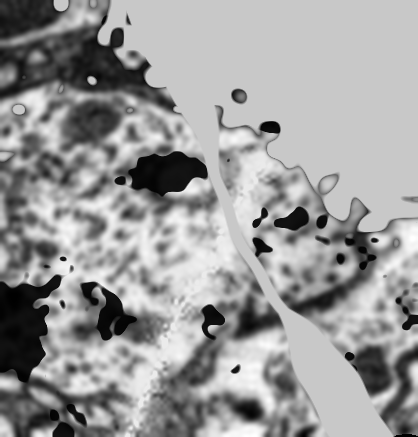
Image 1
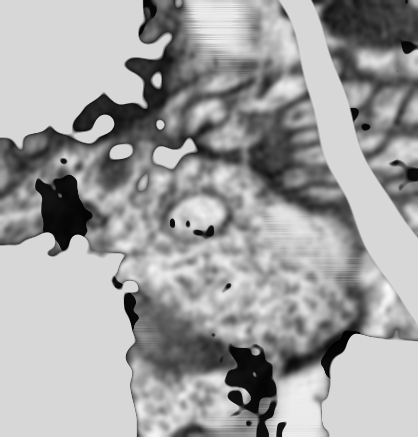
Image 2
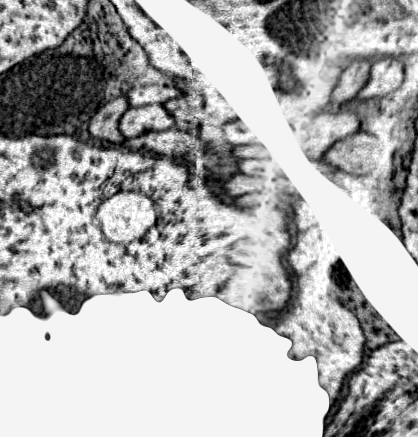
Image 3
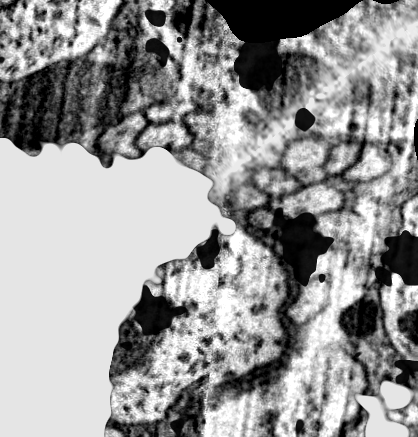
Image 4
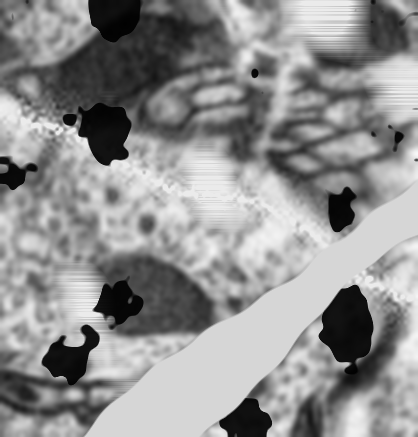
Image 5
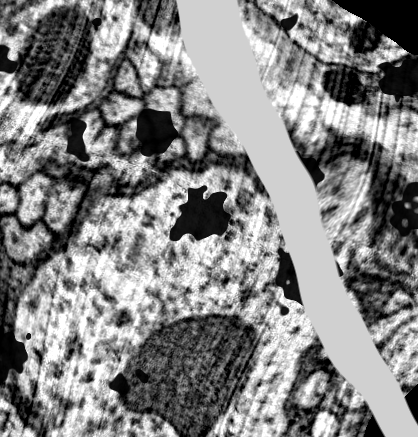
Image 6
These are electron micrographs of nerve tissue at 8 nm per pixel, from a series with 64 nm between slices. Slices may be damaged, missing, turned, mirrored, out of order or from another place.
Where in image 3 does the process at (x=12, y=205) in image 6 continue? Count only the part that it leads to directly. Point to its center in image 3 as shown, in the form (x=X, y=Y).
(x=140, y=97)

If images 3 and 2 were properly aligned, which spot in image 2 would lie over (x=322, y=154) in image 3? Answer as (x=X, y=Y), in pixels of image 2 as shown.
(x=396, y=177)

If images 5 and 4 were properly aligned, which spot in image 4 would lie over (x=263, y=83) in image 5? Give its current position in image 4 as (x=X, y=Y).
(x=201, y=126)

